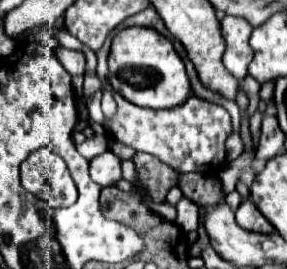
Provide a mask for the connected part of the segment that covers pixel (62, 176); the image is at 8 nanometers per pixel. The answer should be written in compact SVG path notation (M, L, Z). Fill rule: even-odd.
M48 148L34 150L20 166L22 186L44 200L50 208L72 206L76 202L76 186L66 162Z

